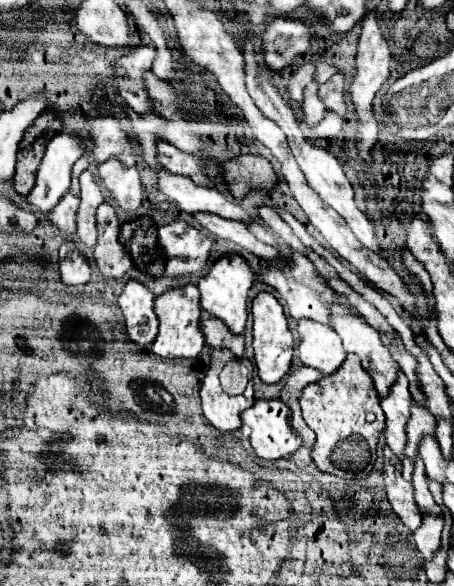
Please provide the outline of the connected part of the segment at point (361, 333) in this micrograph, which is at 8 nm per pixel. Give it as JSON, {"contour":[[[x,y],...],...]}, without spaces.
{"contour":[[[333,307],[333,321],[331,321],[331,327],[339,333],[339,337],[343,339],[343,347],[347,353],[355,353],[359,355],[361,359],[361,365],[369,371],[369,375],[373,377],[373,383],[375,383],[375,389],[381,397],[387,397],[387,389],[391,389],[391,385],[395,383],[395,377],[399,377],[401,373],[401,367],[399,363],[391,357],[391,351],[381,343],[381,337],[379,333],[369,327],[367,323],[359,321],[357,317],[349,315],[343,307]]]}

